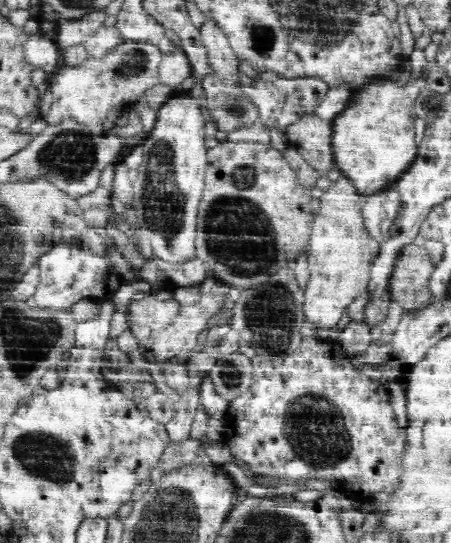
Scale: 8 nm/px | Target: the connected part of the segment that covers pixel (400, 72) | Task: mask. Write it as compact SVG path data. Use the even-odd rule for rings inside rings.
M401 53L390 74L378 74L356 88L347 107L331 121L333 162L363 195L395 185L416 158L414 98L421 92L420 88L426 88L432 64L426 66L416 84L412 64L405 61L406 57L409 56Z

